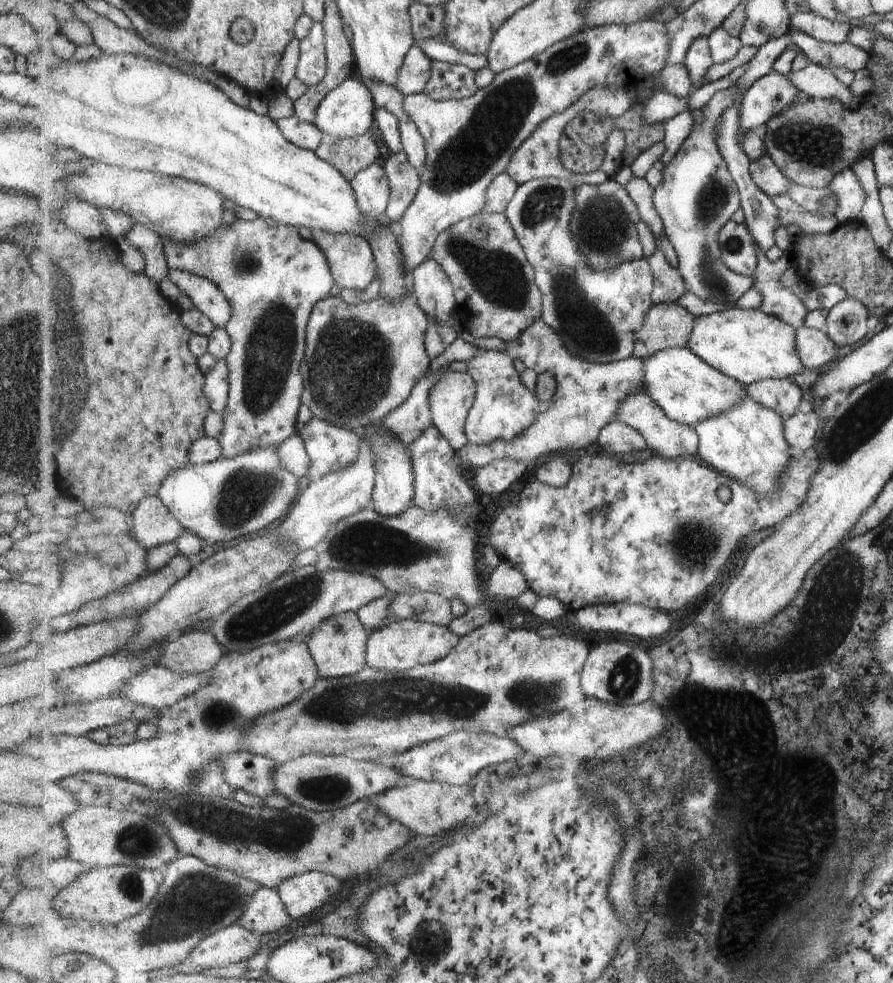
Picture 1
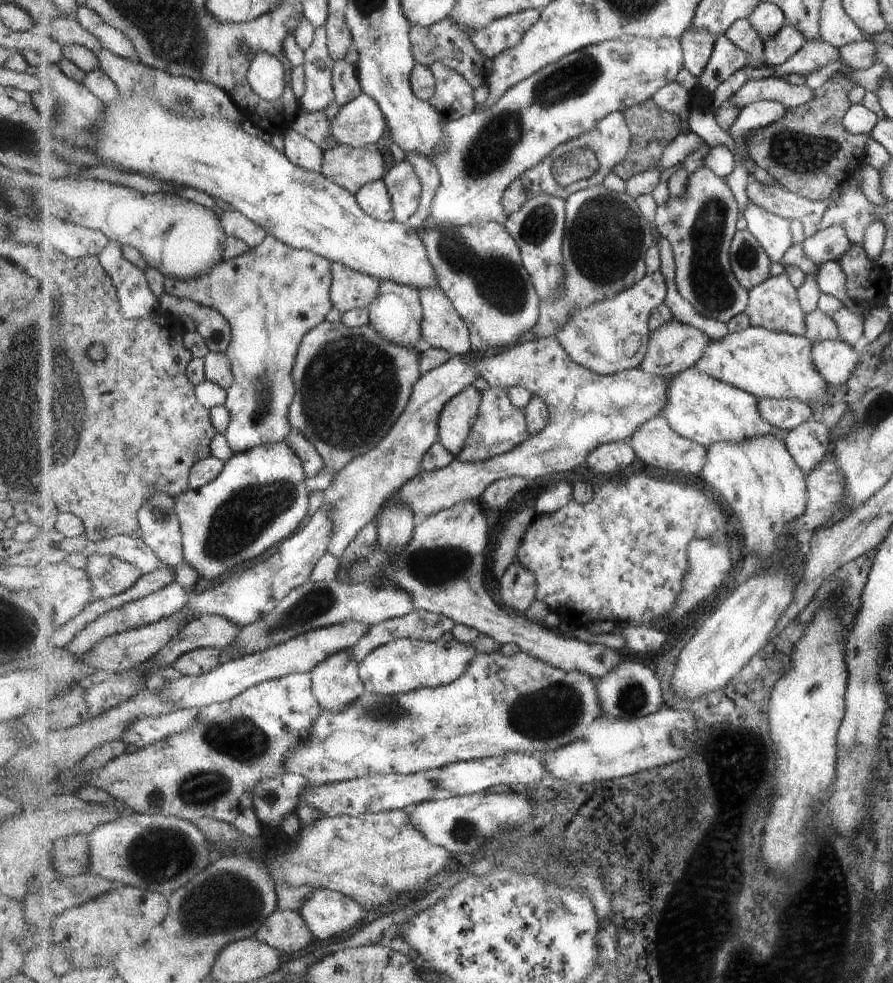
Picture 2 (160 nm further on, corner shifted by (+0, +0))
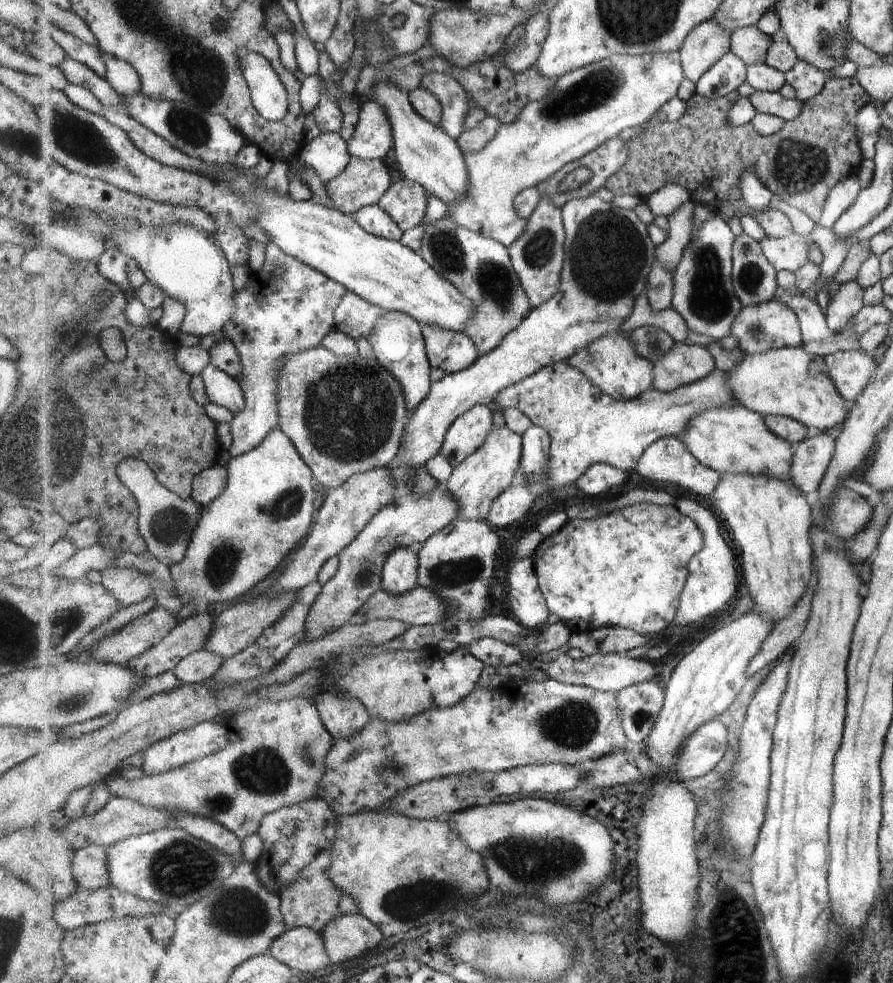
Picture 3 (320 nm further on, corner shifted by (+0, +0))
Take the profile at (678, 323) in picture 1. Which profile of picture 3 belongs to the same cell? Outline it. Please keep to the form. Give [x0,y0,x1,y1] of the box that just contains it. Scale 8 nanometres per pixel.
[653,342,716,393]

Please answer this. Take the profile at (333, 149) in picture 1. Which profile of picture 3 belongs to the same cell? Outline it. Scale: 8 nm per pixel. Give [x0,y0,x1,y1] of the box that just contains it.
[326,157,391,215]

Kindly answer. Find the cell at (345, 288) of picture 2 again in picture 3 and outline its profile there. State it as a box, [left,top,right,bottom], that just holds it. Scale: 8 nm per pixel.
[335,291,385,343]

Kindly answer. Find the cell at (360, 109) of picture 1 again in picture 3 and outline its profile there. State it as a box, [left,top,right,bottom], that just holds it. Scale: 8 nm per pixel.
[348,100,394,161]

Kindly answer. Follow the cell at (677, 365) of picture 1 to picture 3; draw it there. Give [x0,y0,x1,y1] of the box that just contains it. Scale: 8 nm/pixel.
[681,402,795,482]

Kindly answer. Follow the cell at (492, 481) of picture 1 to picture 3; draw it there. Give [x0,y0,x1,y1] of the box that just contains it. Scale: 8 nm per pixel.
[488,483,535,530]

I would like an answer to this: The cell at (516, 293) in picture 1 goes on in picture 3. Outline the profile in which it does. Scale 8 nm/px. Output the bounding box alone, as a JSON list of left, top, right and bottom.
[420,216,531,355]

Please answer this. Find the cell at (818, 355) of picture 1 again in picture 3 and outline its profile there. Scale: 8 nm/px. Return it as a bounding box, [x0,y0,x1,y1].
[824,351,877,404]

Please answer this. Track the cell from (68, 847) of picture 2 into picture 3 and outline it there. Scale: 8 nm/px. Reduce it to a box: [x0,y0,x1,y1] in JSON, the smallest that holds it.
[73,845,113,891]

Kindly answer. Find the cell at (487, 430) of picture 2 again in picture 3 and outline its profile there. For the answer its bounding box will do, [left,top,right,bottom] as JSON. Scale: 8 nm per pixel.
[445,420,522,522]

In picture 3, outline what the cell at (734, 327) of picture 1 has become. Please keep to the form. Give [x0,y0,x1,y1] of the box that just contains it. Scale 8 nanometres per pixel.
[728,346,848,433]

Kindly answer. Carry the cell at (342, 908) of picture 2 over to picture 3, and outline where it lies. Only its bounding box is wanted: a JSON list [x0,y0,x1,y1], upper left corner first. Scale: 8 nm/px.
[321,915,385,964]

